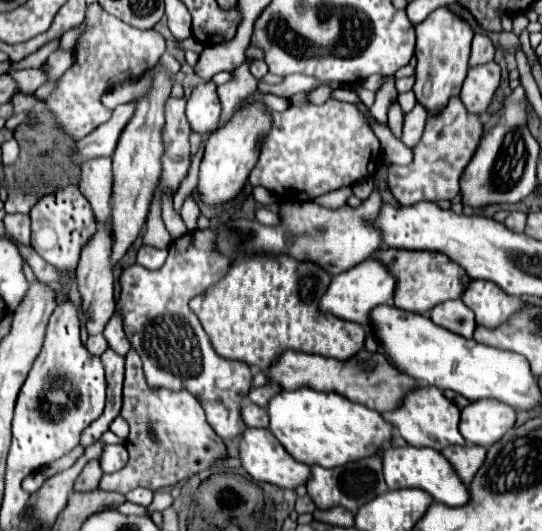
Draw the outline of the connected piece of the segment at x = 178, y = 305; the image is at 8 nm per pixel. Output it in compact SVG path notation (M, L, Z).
M192 230L192 232L172 240L168 258L160 270L150 272L138 264L124 268L120 274L120 298L116 302L116 310L122 316L122 326L124 326L126 338L130 340L130 346L138 352L138 356L142 360L148 386L150 388L167 387L174 391L184 388L184 390L192 392L198 398L198 402L202 404L204 412L208 412L208 422L218 432L218 436L224 440L232 440L246 430L240 408L242 408L242 400L248 396L248 392L252 388L252 372L250 372L248 364L244 364L244 362L220 358L214 352L204 328L200 326L200 320L188 308L190 298L204 294L210 286L220 282L222 276L226 276L226 272L230 268L228 260L220 252L216 252L212 244L214 244L212 230Z

